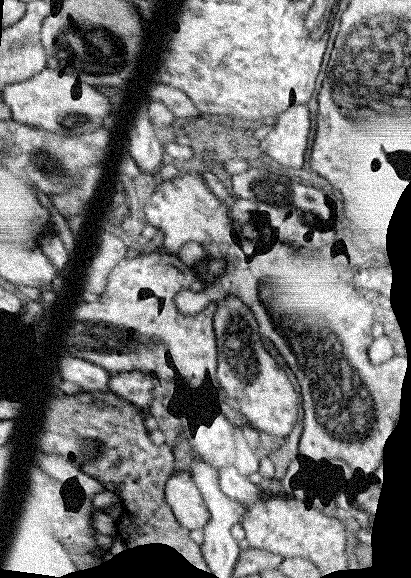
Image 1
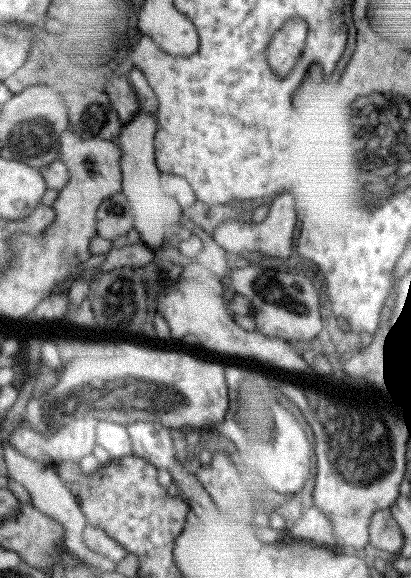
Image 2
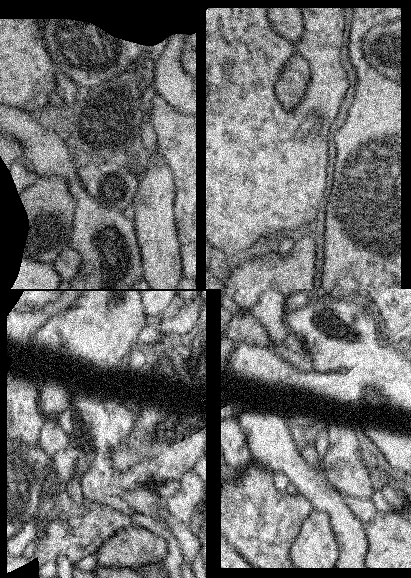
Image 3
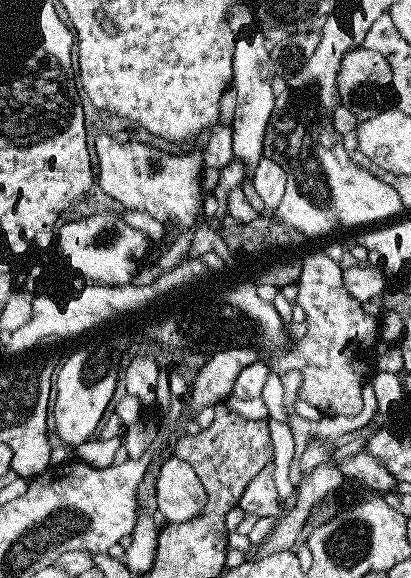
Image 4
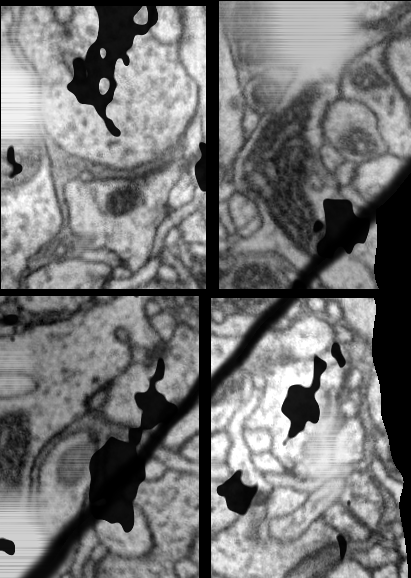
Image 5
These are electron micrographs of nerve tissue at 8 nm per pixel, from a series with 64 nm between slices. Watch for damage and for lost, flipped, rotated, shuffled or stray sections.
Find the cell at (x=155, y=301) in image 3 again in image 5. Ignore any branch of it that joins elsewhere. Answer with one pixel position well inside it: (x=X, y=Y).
(x=243, y=212)

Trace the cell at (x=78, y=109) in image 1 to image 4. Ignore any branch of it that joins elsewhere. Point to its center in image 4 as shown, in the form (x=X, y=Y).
(x=399, y=143)

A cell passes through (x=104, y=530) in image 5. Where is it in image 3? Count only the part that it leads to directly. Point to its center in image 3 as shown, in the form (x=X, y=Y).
(x=315, y=550)

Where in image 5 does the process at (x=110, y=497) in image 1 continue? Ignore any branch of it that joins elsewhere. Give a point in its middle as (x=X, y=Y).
(x=185, y=571)

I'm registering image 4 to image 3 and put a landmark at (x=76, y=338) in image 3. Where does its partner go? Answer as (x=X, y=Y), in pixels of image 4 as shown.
(x=351, y=207)

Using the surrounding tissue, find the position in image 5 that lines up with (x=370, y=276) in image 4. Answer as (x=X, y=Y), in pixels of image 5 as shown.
(x=328, y=328)

